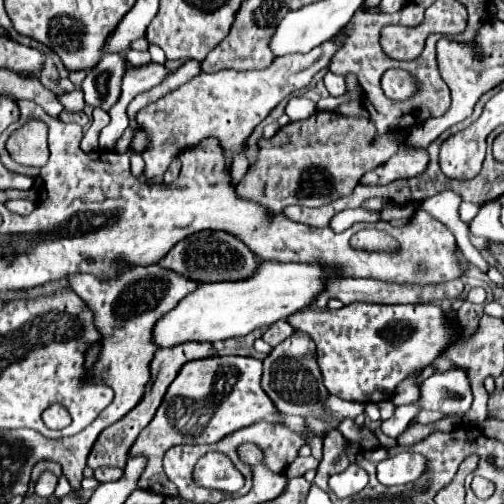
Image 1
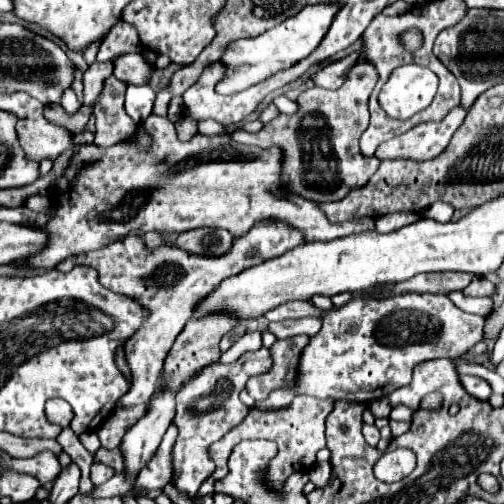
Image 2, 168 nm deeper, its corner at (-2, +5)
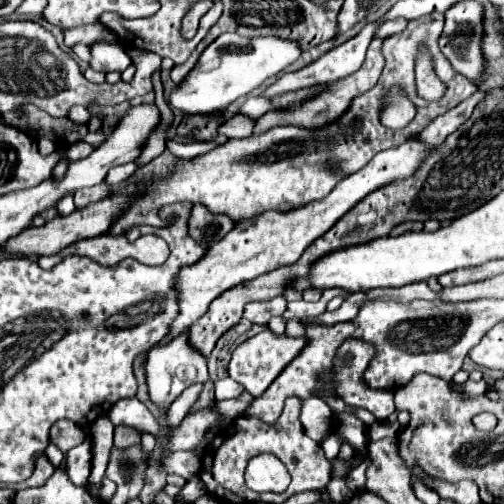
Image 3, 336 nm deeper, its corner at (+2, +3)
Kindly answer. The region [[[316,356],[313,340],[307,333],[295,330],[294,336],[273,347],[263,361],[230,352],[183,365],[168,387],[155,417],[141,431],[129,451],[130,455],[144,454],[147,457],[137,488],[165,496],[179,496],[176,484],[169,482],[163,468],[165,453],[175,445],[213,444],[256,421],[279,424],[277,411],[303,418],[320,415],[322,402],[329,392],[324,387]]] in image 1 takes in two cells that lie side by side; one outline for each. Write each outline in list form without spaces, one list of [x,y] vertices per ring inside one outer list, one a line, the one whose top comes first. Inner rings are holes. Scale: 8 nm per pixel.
[[[295,330],[294,336],[273,347],[263,359],[261,388],[277,411],[303,418],[321,414],[322,402],[328,397],[329,392],[324,387],[316,356],[313,340],[307,333]]]
[[[230,352],[225,356],[219,355],[203,360],[194,360],[183,365],[183,369],[180,369],[176,379],[168,387],[155,417],[141,431],[129,451],[130,455],[144,454],[144,457],[147,457],[147,464],[140,476],[137,488],[154,491],[154,493],[165,496],[179,496],[176,484],[169,482],[169,477],[166,476],[163,468],[164,455],[170,448],[179,444],[213,444],[224,440],[224,437],[229,433],[244,429],[256,421],[279,424],[275,414],[277,409],[261,388],[262,373],[263,361],[261,359],[252,356],[239,356],[236,352]]]

